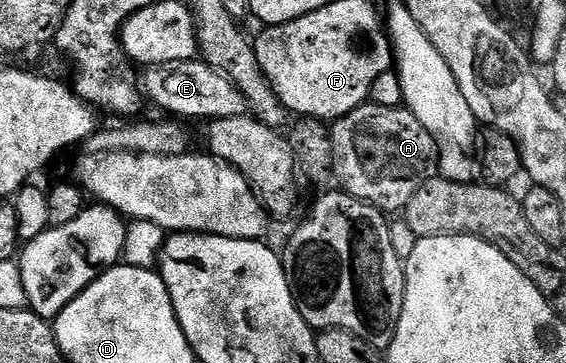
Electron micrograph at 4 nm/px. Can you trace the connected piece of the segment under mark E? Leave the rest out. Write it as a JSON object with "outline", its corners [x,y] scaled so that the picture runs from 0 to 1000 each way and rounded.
{"outline":[[[332,163],[290,174],[279,185],[261,187],[253,207],[253,251],[277,295],[300,306],[314,331],[320,328],[399,328],[435,314],[436,287],[429,256],[398,207],[389,207],[378,185],[359,168]]]}

